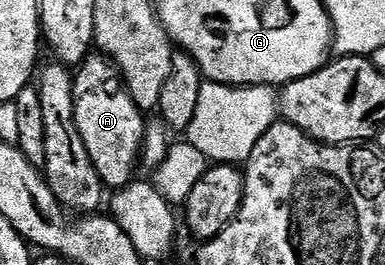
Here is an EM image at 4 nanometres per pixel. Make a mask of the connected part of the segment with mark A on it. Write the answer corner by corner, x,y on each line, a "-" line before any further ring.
89,55
75,69
72,89
76,99
78,132
82,134
82,142
86,142
90,160
94,162
105,189
119,190
133,183
136,164
138,168
142,160
146,116
134,102
120,69
103,55

